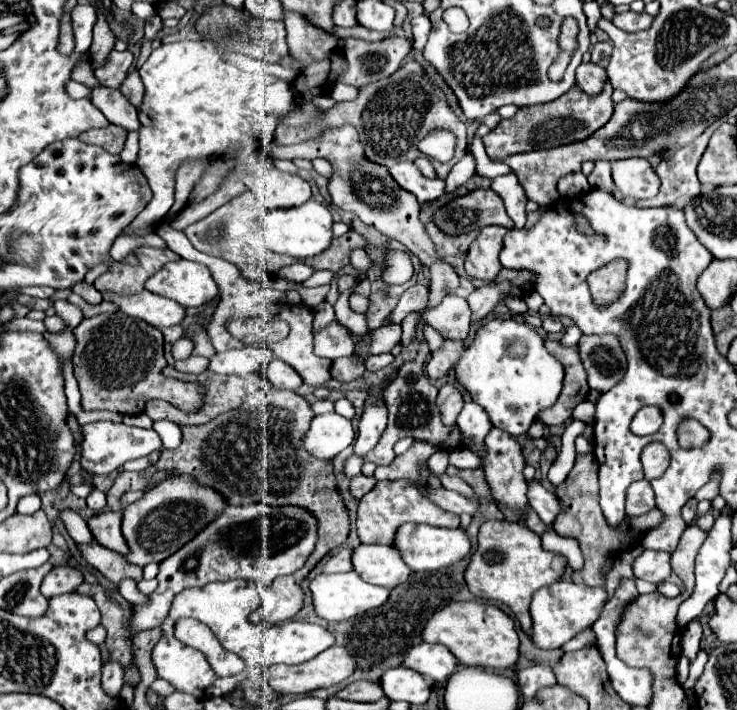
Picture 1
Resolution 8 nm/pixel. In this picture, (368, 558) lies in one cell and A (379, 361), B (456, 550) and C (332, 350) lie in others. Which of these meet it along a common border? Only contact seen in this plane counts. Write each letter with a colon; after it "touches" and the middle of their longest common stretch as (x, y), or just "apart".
A: apart
B: touches (401, 557)
C: apart

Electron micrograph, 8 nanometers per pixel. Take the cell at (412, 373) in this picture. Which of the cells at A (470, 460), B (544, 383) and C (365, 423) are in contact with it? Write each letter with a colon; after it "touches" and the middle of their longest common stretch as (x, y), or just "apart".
A: touches (456, 448)
B: touches (425, 372)
C: touches (382, 431)

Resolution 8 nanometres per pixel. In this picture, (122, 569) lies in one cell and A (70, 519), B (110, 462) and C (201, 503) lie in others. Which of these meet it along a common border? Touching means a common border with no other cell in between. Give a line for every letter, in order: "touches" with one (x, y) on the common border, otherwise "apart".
A: touches (85, 542)
B: apart
C: touches (131, 562)

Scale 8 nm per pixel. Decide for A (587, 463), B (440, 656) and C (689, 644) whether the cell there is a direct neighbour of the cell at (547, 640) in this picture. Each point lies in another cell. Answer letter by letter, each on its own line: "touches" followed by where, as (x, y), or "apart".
A: touches (587, 584)
B: apart
C: apart

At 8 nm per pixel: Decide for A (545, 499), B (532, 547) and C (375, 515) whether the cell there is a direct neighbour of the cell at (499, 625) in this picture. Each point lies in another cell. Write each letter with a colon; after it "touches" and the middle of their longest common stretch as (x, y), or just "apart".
A: apart
B: touches (487, 601)
C: apart

